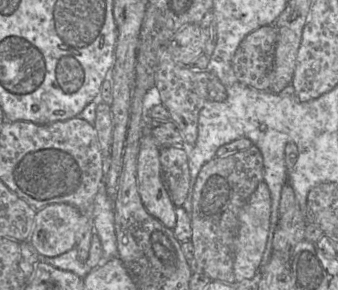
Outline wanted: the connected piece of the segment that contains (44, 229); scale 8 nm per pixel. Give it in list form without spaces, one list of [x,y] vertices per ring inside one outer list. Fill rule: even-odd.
[[[50,204],[36,212],[28,240],[39,256],[56,257],[76,247],[89,219],[75,207]]]

